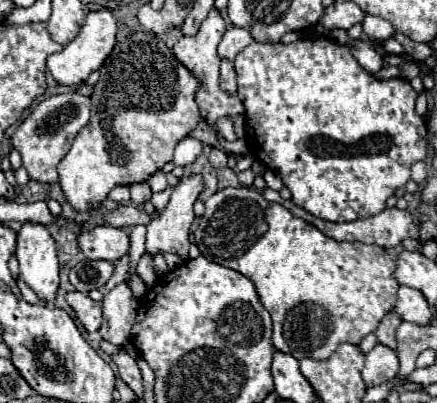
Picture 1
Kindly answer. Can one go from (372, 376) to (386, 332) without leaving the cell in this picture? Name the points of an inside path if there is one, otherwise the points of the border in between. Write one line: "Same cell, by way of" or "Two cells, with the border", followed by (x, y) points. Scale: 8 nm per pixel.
Two cells, with the border (379, 342), (382, 343), (382, 345), (386, 345), (386, 347), (390, 347), (390, 349), (396, 350)

